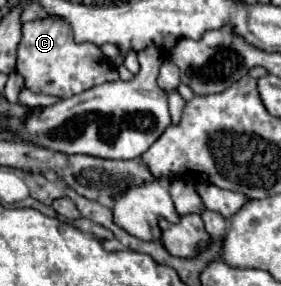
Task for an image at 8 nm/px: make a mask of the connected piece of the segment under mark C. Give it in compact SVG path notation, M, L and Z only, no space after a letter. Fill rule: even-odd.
M36 19L22 25L22 41L18 45L16 71L24 77L26 87L32 93L44 93L66 99L100 83L118 81L118 71L104 65L110 63L106 61L102 49L94 43L74 43L72 31L68 29L68 25L64 25L64 21Z

